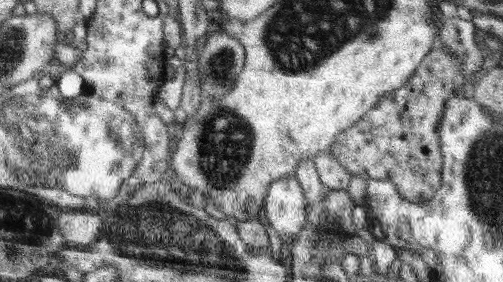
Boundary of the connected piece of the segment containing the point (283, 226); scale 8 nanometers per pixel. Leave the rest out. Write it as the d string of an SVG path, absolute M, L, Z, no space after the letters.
M278 179L266 196L265 216L275 228L281 242L290 244L307 223L307 202L299 180Z

